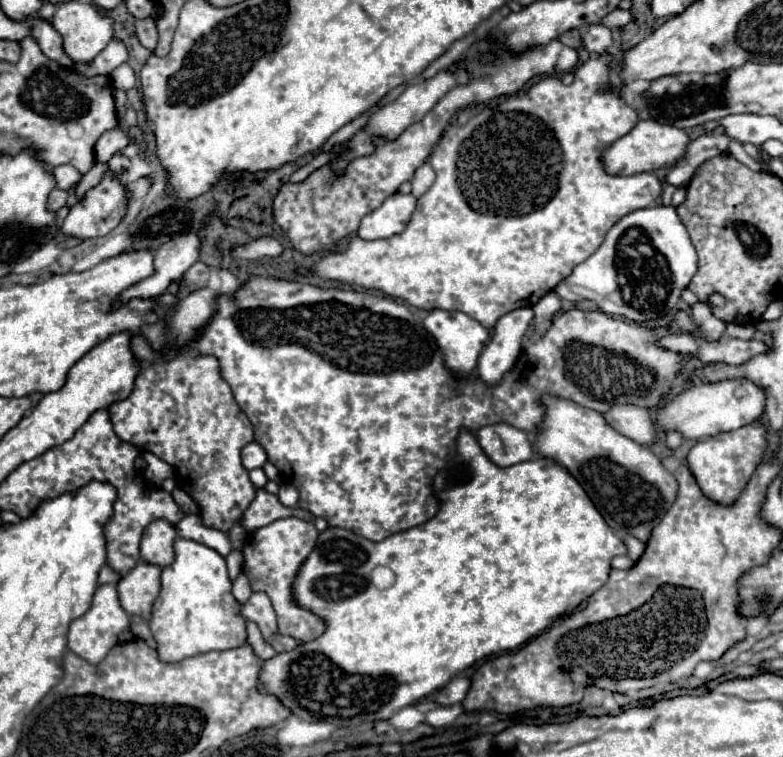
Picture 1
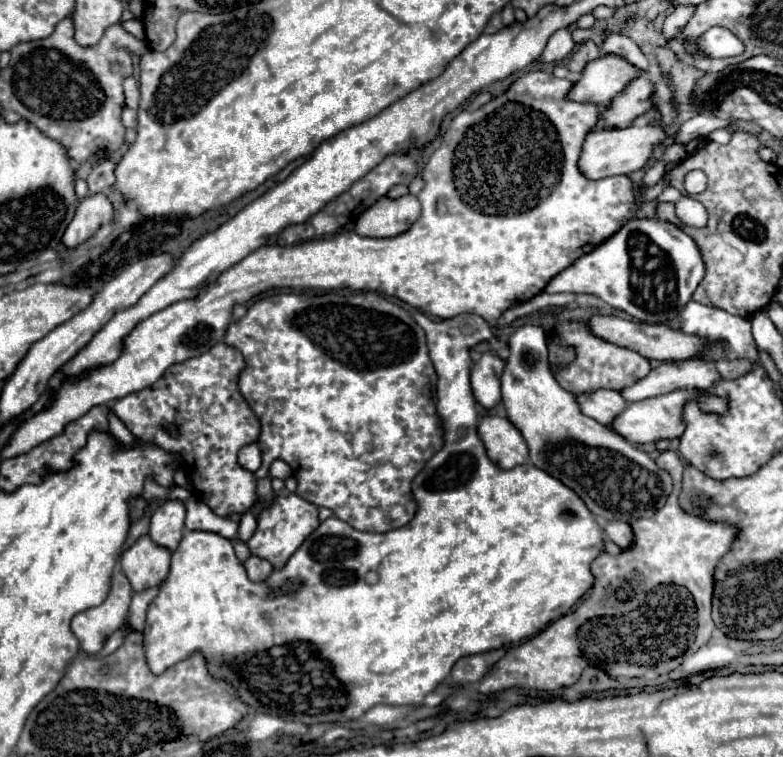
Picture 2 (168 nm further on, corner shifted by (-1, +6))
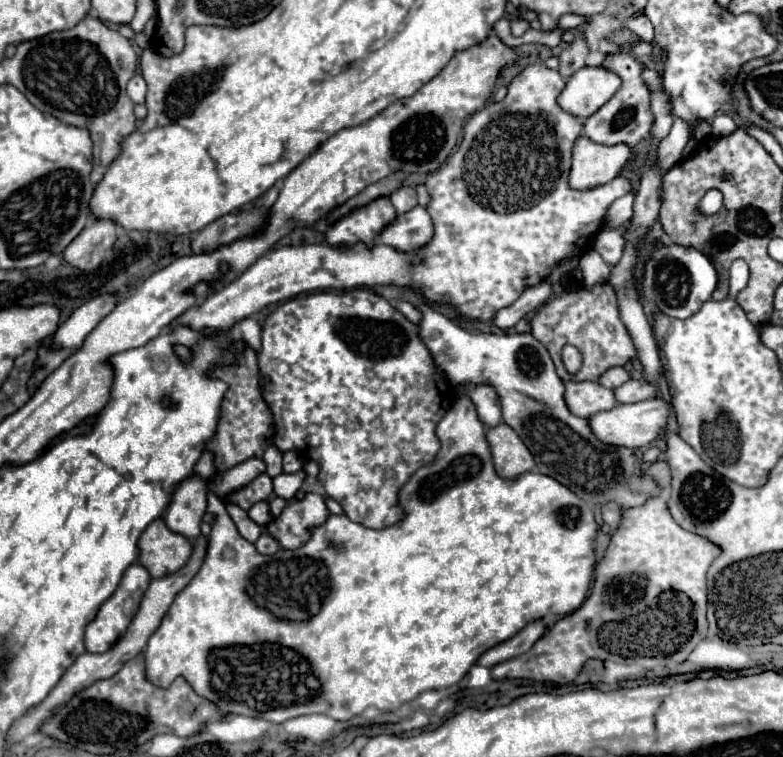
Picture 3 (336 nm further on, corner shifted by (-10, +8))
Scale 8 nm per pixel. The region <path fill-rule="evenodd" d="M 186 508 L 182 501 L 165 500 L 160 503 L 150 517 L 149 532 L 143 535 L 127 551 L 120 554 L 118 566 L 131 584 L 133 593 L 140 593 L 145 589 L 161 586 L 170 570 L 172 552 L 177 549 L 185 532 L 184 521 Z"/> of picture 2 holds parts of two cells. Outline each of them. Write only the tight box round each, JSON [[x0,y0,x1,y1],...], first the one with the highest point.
[[149,500,186,552],[118,535,172,593]]

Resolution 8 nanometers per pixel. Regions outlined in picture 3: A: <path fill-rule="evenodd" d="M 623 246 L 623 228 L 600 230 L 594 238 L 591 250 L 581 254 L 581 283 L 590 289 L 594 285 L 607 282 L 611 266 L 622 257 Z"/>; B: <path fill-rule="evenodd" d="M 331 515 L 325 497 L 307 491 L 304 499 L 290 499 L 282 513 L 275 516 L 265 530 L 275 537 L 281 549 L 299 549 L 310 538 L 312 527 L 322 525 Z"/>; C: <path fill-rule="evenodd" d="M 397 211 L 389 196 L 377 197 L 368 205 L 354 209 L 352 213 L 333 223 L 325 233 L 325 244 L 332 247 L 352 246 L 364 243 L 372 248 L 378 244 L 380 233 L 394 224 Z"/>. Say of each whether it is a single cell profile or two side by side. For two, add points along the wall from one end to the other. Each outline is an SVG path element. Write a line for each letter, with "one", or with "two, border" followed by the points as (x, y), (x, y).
A: two, border (592, 248), (601, 257), (610, 266)
B: one
C: one

